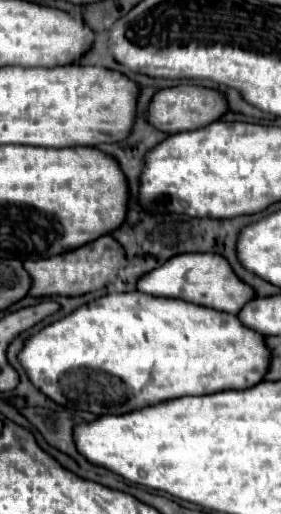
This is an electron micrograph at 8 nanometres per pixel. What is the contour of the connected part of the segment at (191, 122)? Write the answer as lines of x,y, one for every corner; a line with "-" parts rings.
185,84
185,86
163,88
163,90
155,92
155,96
151,98
151,102
147,106
147,122
161,132
175,134
175,132
185,132
185,130
193,130
193,128
203,128
203,126
215,122
225,110
227,110
225,98
219,92

